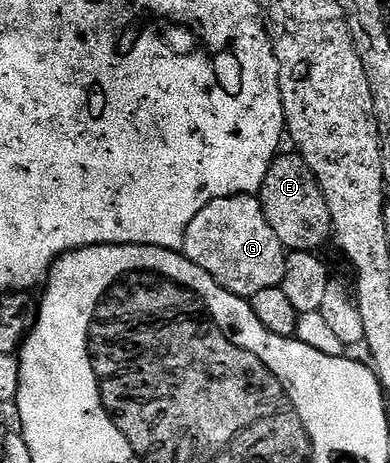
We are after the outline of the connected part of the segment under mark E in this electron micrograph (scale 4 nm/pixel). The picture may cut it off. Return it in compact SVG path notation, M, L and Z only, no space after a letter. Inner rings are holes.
M279 154L263 178L259 199L275 238L279 238L282 248L289 252L317 252L333 236L333 219L327 206L327 198L300 154L285 156Z

